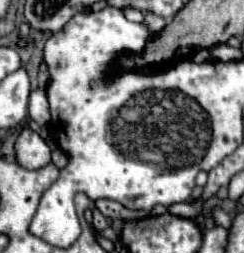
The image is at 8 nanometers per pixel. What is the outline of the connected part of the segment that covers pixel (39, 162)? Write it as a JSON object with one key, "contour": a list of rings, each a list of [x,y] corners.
{"contour":[[[26,127],[16,141],[16,161],[26,169],[42,169],[52,161],[52,151],[36,131]]]}

